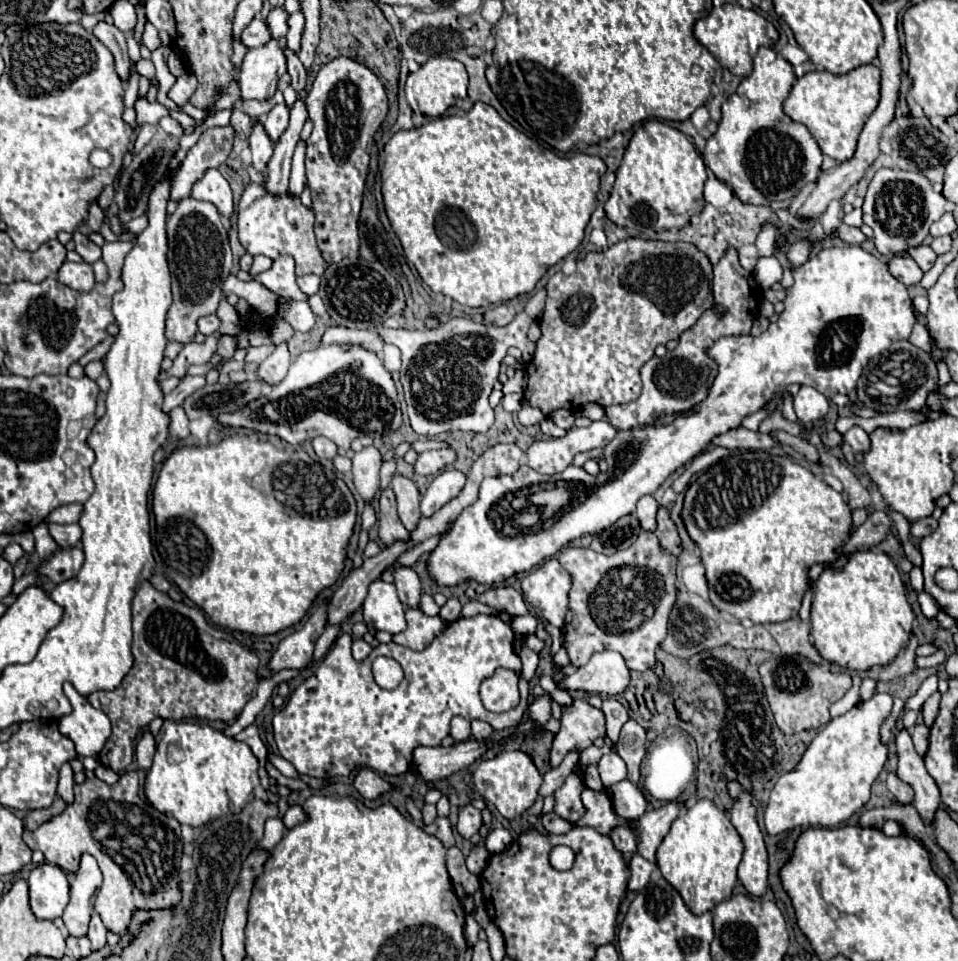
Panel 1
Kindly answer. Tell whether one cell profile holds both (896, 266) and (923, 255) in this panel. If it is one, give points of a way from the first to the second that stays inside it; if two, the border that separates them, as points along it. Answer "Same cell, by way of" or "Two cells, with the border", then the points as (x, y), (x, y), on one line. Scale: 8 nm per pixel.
Two cells, with the border (909, 256), (911, 256), (911, 258), (915, 260), (915, 262), (919, 265), (919, 268), (921, 268), (921, 270), (923, 270), (924, 273)

